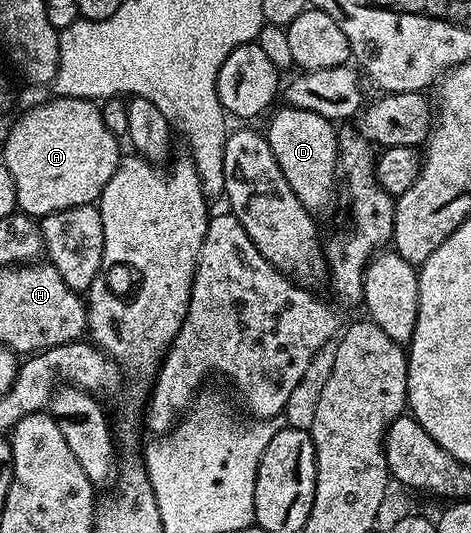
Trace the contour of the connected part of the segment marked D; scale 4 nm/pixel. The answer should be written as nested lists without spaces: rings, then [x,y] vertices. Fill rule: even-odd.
[[[288,105],[281,107],[280,111],[268,121],[267,127],[265,126],[269,149],[273,149],[273,157],[277,157],[277,165],[281,165],[281,173],[285,173],[285,181],[289,181],[289,189],[293,189],[293,193],[297,193],[297,201],[301,201],[301,205],[305,210],[318,213],[318,211],[323,211],[330,205],[331,198],[335,195],[335,175],[337,179],[337,172],[339,171],[339,136],[336,128],[333,126],[332,120],[326,119],[324,116],[318,116],[317,113],[307,112],[305,109],[290,107]]]

